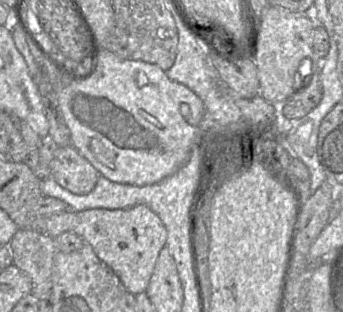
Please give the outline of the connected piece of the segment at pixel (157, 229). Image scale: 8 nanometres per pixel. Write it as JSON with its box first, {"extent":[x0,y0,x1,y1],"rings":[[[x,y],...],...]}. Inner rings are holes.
{"extent":[31,204,167,296],"rings":[[[143,204],[126,209],[67,210],[37,217],[32,222],[31,229],[54,238],[64,232],[79,235],[134,296],[146,291],[159,253],[167,240],[164,224],[149,207]]]}

